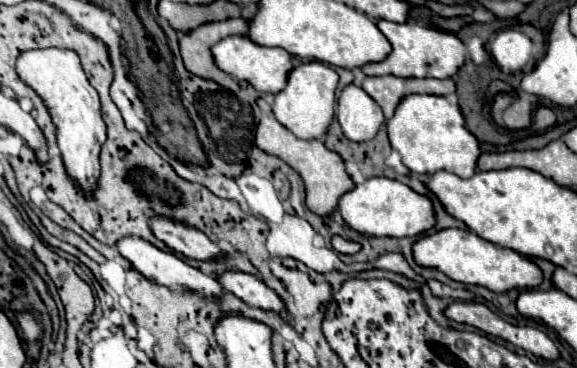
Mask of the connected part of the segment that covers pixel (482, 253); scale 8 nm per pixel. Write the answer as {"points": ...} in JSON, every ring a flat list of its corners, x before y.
{"points":[[448,228,422,236,414,244,414,258,420,266,430,266,444,272,448,278,462,284,478,284,492,292,508,292,512,288,536,288,542,284,542,270,526,256,492,244,478,234,462,228]]}

